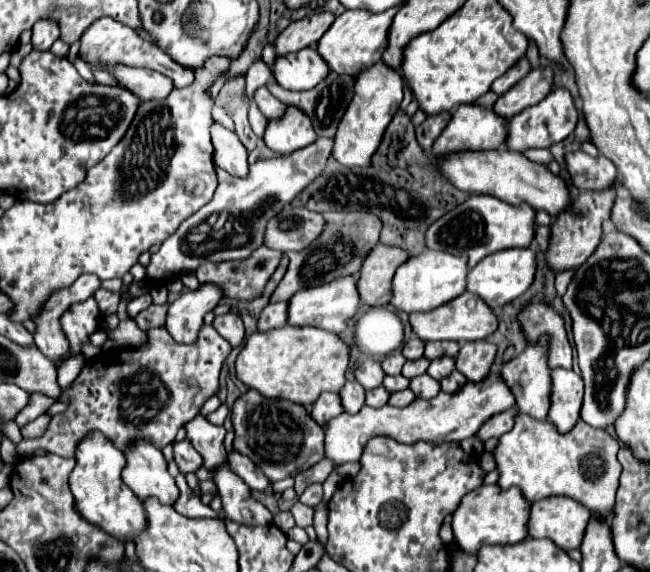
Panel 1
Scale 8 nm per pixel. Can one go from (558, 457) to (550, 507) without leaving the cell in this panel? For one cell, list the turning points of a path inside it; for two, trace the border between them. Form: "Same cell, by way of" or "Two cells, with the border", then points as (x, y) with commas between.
Two cells, with the border (531, 502), (536, 502), (549, 496), (561, 495), (571, 497), (582, 503), (583, 506), (588, 507), (593, 516)

